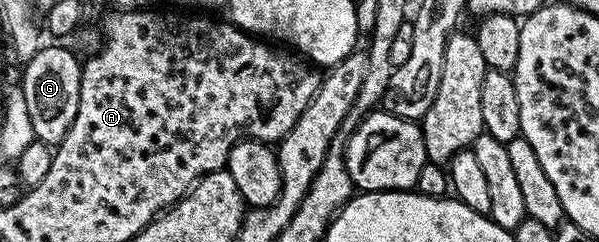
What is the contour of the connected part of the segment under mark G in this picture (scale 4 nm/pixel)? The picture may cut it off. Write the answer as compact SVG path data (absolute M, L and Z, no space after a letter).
M52 45L56 47L41 46L38 53L29 63L23 64L24 79L22 86L25 93L26 108L30 115L30 124L33 125L33 133L39 142L49 145L61 143L70 129L74 125L74 117L78 113L78 97L80 96L80 68L81 60L76 60L76 55L72 51L67 51L64 45Z

